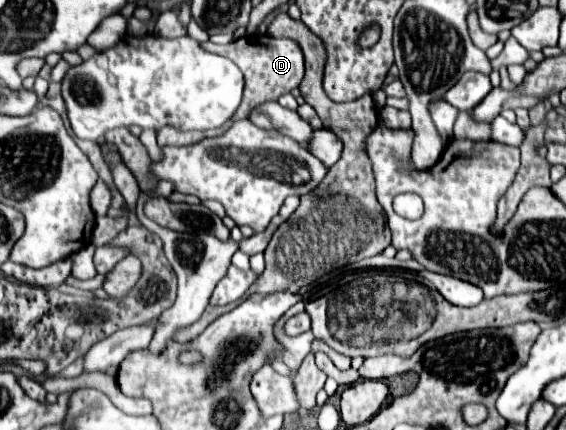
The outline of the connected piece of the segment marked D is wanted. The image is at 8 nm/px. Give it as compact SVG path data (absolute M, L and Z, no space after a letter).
M246 35L242 39L236 39L236 41L228 43L228 45L214 45L212 41L206 41L206 43L200 43L200 47L210 51L210 53L218 53L218 55L224 55L224 57L232 59L238 65L238 69L244 73L244 81L246 81L244 97L242 97L240 107L232 115L232 119L226 121L230 125L238 119L248 117L248 113L256 105L260 105L264 101L276 101L280 95L290 93L302 81L304 57L302 57L298 45L290 39L274 39L274 37L268 37L268 35Z

